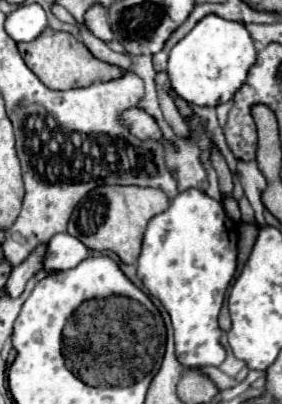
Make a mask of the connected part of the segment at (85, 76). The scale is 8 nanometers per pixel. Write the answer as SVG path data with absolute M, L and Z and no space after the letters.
M46 27L34 41L18 43L18 51L28 63L28 67L34 71L34 75L50 89L74 89L74 87L88 87L96 81L108 81L122 75L122 69L108 65L100 59L96 59L78 39L70 33L54 31Z

